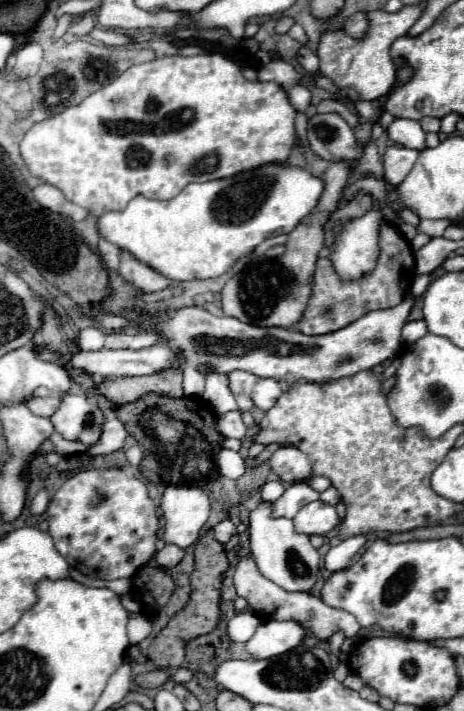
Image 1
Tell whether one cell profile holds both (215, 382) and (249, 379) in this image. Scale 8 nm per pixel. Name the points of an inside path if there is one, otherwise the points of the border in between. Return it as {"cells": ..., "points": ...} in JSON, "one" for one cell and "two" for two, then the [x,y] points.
{"cells":"two","points":[[229,375],[230,389],[232,390],[232,393],[236,396],[236,401],[239,405],[239,411]]}

